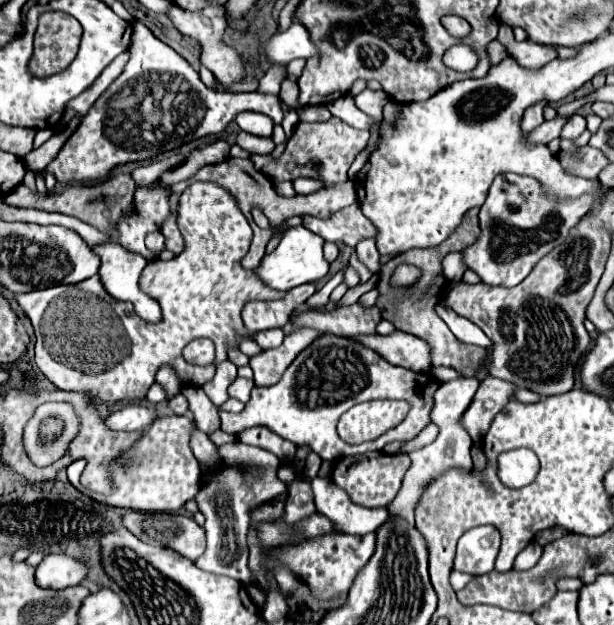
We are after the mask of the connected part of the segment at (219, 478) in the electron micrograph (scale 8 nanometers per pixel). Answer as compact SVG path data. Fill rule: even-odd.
M228 443L228 445L218 447L218 451L224 459L224 469L218 471L216 475L206 475L202 489L196 495L198 509L206 517L204 531L206 531L206 541L208 541L206 553L196 561L196 565L202 571L226 575L244 585L250 585L252 573L248 567L248 543L246 543L248 527L244 527L244 513L250 513L258 505L272 501L274 497L286 493L286 489L278 485L270 485L270 471L276 471L276 465L278 465L278 457L274 453L260 449L260 447L246 445L246 443ZM254 463L264 469L262 477L258 479L248 477L240 469L242 465L254 465Z

